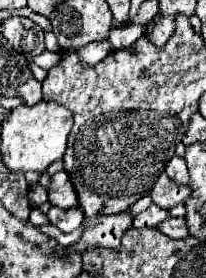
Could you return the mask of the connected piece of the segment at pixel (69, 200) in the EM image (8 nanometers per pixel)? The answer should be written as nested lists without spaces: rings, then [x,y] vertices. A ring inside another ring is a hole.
[[[60,171],[56,175],[52,175],[50,179],[50,185],[52,185],[52,193],[48,189],[48,201],[52,205],[58,205],[60,209],[72,209],[72,207],[80,207],[78,203],[78,195],[76,195],[76,189],[68,177],[66,171]]]

